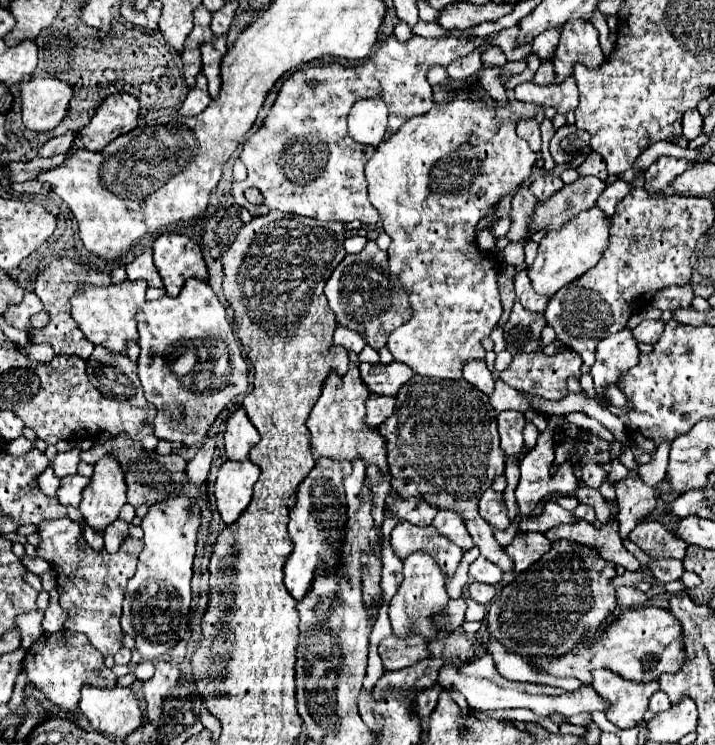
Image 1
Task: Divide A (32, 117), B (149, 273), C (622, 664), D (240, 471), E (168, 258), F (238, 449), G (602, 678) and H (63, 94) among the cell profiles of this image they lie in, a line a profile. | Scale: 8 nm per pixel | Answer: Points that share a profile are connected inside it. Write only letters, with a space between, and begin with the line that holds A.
A H
B
C
D
E
F
G

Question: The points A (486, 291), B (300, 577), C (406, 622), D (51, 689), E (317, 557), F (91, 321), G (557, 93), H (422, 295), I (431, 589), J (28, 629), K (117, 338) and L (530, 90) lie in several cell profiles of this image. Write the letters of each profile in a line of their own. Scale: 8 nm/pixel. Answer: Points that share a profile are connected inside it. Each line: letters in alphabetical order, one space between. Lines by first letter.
A H
B E
C I
D
F K
G L
J

